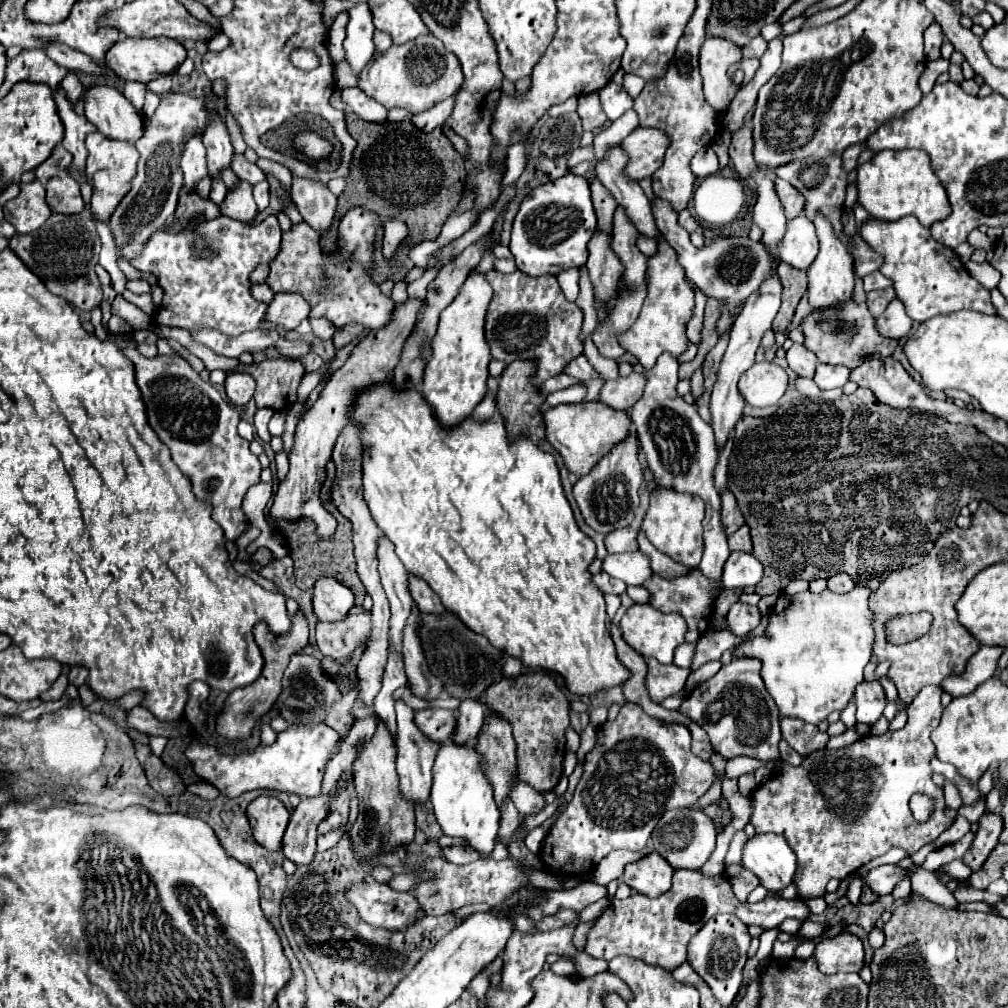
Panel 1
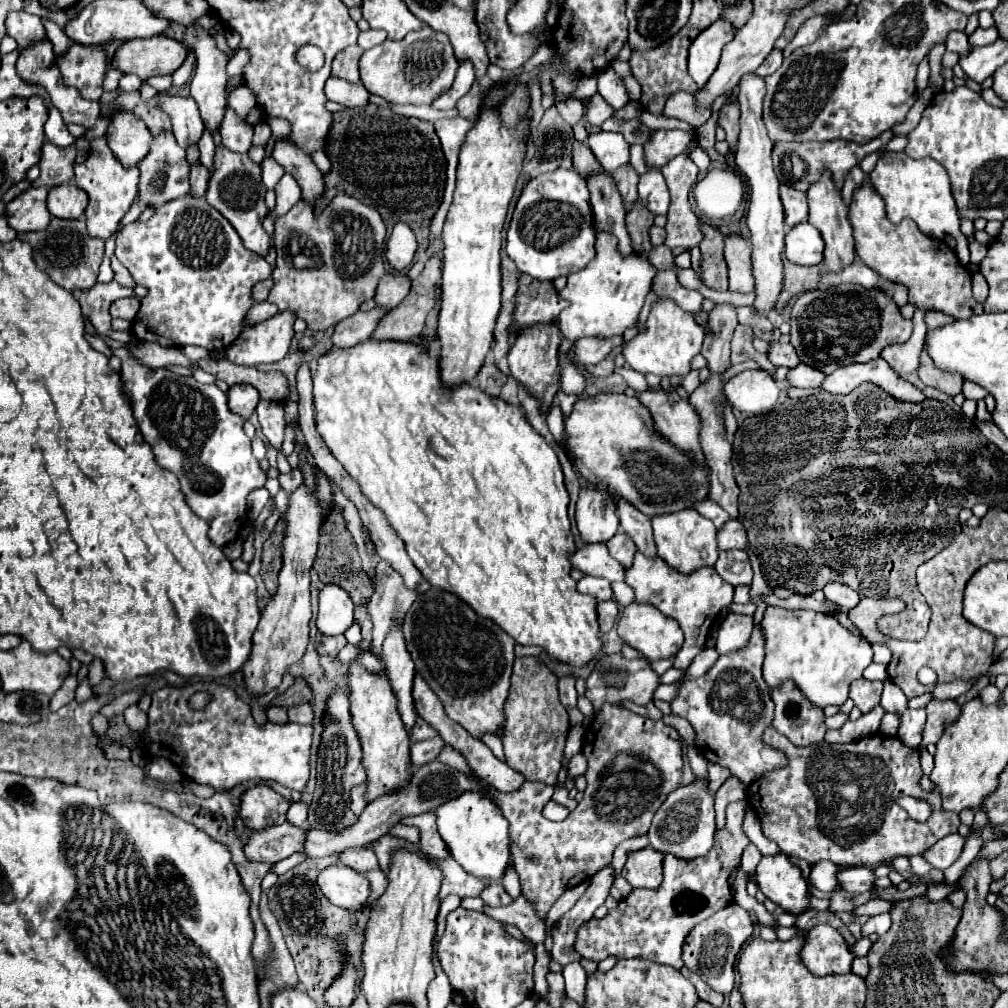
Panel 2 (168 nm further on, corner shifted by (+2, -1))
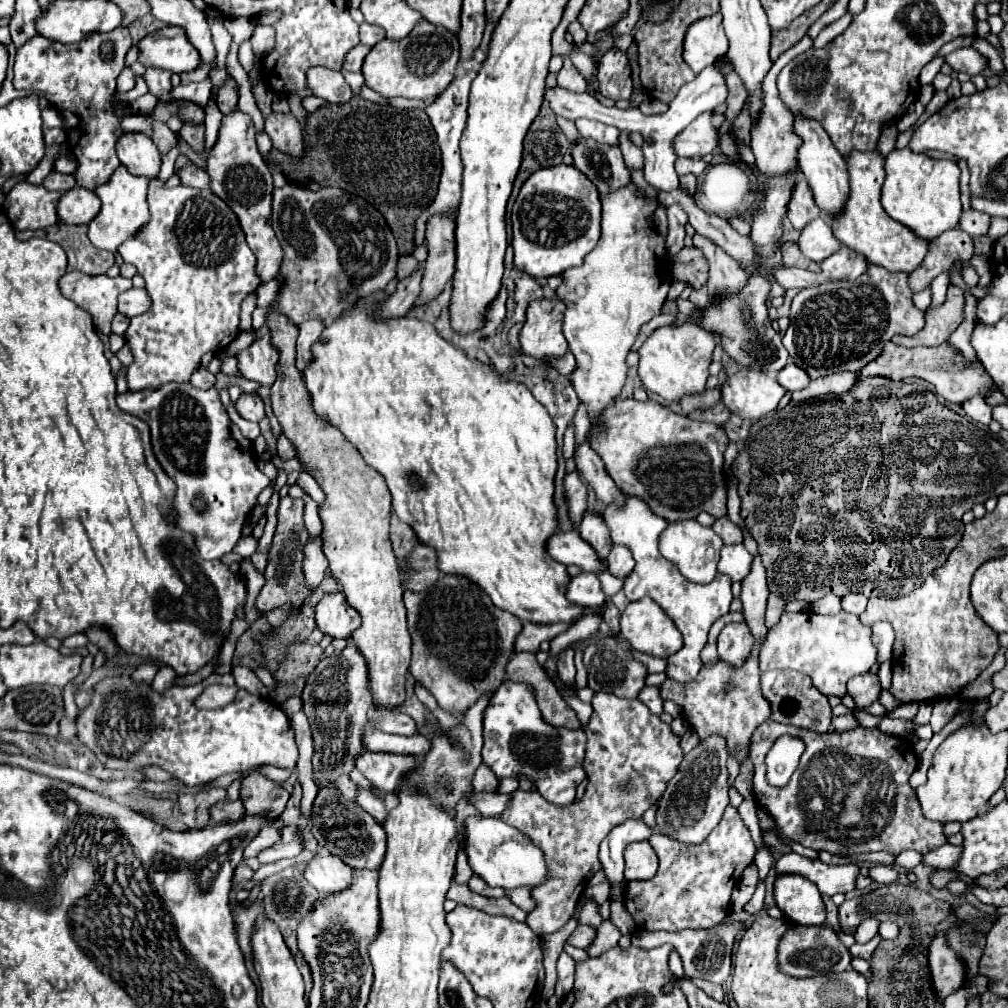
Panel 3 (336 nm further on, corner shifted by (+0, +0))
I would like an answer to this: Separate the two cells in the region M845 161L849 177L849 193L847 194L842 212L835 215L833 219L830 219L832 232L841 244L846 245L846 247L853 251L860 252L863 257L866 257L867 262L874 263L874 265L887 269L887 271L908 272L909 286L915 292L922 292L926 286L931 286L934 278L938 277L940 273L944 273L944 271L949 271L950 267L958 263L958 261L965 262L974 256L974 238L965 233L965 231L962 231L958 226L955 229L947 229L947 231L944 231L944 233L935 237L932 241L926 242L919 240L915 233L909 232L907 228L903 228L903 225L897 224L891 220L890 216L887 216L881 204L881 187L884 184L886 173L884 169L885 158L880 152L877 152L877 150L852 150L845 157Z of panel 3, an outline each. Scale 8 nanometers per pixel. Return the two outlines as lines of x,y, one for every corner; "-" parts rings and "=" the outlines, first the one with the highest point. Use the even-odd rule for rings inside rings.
852,150
845,157
848,170
849,193
841,213
830,219
832,232
841,244
860,252
867,262
874,263
890,272
911,274
926,256
929,242
919,240
903,225
897,224
887,216
881,204
881,187
884,184
885,158
874,151
=
958,226
955,229
947,229
929,242
926,256
922,258
921,265
909,274
910,288
915,292
922,292
926,286
931,286
932,280
938,277
940,273
949,271
950,267
958,261
965,262
967,259
971,259
974,254
975,243
971,235
962,231

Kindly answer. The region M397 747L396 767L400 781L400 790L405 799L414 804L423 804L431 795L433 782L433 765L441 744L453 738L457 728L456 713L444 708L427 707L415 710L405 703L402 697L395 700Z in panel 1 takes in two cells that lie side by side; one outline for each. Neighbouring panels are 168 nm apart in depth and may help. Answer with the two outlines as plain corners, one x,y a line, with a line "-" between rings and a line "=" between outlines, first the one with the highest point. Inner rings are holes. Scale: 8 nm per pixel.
402,697
395,700
396,735
397,747
396,767
400,781
400,790
405,799
413,801
414,804
423,804
431,795
433,782
433,765
441,744
431,741
422,733
414,721
415,709
405,703
=
444,708
415,710
414,721
424,735
438,744
449,742
457,728
456,713

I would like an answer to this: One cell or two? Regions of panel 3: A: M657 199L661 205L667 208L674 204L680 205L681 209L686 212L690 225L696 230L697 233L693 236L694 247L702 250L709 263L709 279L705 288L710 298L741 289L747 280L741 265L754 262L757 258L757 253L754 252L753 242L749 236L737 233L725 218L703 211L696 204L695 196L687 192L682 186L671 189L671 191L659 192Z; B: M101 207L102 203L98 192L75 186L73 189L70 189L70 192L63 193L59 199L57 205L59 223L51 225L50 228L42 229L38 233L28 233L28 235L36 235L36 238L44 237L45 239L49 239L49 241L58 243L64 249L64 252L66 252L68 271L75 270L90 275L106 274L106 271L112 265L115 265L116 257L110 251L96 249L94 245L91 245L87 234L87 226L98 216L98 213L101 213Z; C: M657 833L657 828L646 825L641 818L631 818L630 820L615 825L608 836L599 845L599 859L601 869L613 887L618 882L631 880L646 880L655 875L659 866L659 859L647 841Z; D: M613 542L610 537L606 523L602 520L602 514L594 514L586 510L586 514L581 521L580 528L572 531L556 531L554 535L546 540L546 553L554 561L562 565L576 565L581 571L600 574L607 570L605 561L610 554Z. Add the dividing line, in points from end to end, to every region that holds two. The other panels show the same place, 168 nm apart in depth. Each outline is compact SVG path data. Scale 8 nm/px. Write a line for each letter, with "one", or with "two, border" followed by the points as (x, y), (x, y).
A: two, border (697, 232), (710, 238), (740, 266)
B: two, border (59, 222), (63, 221), (70, 224), (85, 223), (87, 225)
C: two, border (646, 840), (630, 842), (623, 849), (623, 876), (625, 880)
D: two, border (577, 529), (579, 536), (604, 562)

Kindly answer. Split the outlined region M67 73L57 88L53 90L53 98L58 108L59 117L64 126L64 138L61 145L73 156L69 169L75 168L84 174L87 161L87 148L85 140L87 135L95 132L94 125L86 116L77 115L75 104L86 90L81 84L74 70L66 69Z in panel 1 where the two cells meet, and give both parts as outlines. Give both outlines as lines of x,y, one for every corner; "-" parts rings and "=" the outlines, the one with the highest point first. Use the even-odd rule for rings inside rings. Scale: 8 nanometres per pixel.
66,69
67,73
64,79
61,81
60,85
63,91
66,93
68,99
70,99
71,103
75,106
77,104
78,99
86,90
86,87
81,84
78,76
75,74
74,70
=
60,84
53,90
53,98
64,126
64,138
61,145
73,156
69,169
75,168
84,174
88,157
85,140
87,135
97,129
91,125
86,116
76,114
75,106
68,99

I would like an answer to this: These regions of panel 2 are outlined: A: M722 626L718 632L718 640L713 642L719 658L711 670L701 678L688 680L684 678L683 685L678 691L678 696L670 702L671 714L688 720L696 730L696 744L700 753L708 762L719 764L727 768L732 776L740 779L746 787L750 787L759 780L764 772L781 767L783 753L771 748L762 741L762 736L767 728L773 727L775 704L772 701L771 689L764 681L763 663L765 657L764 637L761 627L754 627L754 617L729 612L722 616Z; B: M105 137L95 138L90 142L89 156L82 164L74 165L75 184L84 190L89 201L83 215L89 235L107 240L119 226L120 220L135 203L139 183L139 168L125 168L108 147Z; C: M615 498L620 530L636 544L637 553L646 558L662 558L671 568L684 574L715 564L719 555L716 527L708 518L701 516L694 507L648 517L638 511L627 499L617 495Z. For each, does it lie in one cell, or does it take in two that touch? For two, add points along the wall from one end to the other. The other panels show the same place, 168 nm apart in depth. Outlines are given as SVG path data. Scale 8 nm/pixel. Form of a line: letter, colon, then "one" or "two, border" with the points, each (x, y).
A: two, border (755, 627), (746, 645), (719, 655)
B: one
C: two, border (651, 517), (650, 525), (657, 556)

